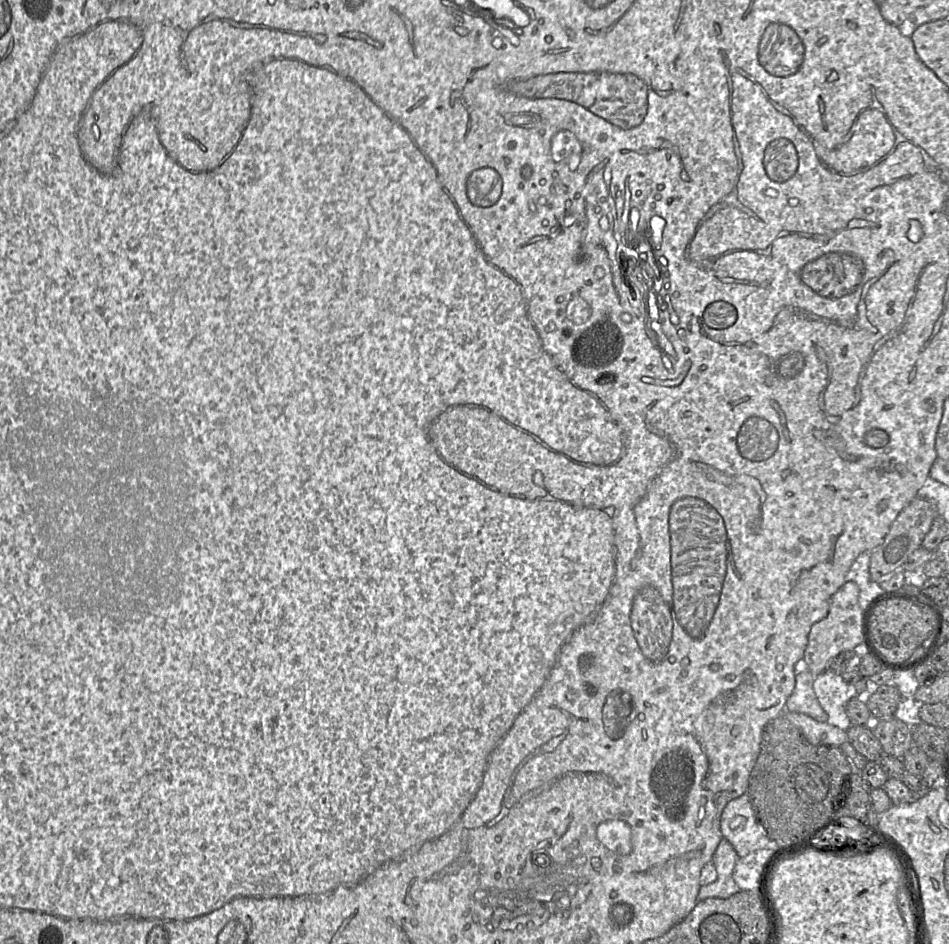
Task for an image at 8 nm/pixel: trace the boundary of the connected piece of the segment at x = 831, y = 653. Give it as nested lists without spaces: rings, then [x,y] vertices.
[[[847,580],[831,597],[827,616],[816,622],[810,629],[808,644],[804,652],[805,667],[815,676],[826,671],[831,661],[840,653],[853,651],[863,643],[863,612],[859,605],[859,588],[851,580]]]

